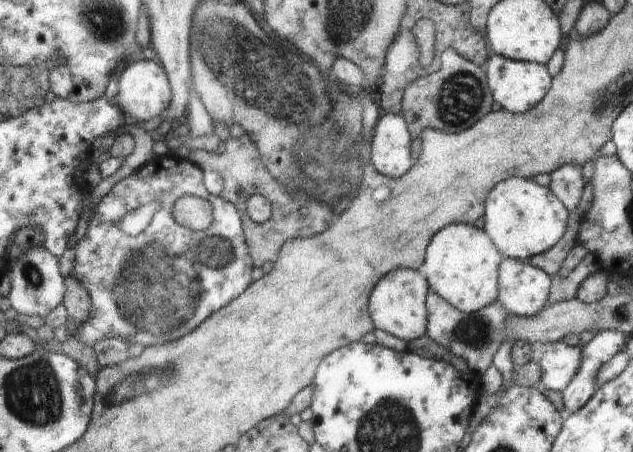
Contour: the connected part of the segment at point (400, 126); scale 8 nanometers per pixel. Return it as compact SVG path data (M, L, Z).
M381 113L373 142L369 145L370 160L367 161L383 175L399 179L413 165L409 155L411 139L408 123L403 121L401 114Z

